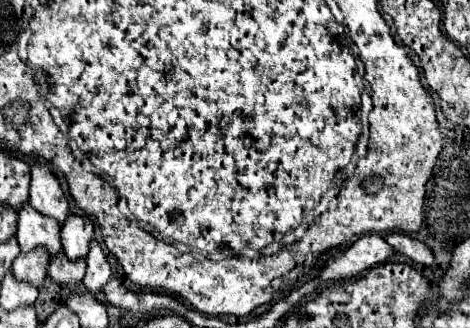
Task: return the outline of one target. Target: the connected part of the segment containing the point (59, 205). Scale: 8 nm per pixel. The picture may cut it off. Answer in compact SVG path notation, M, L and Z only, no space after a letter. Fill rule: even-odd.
M35 164L31 168L31 200L29 202L43 216L57 220L59 226L63 226L65 220L69 218L69 202L57 178L47 166Z

